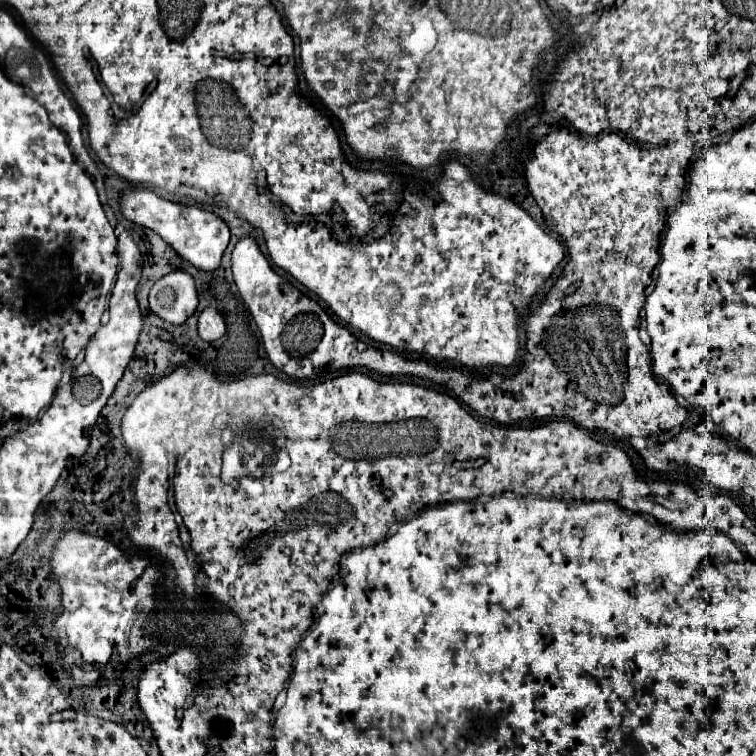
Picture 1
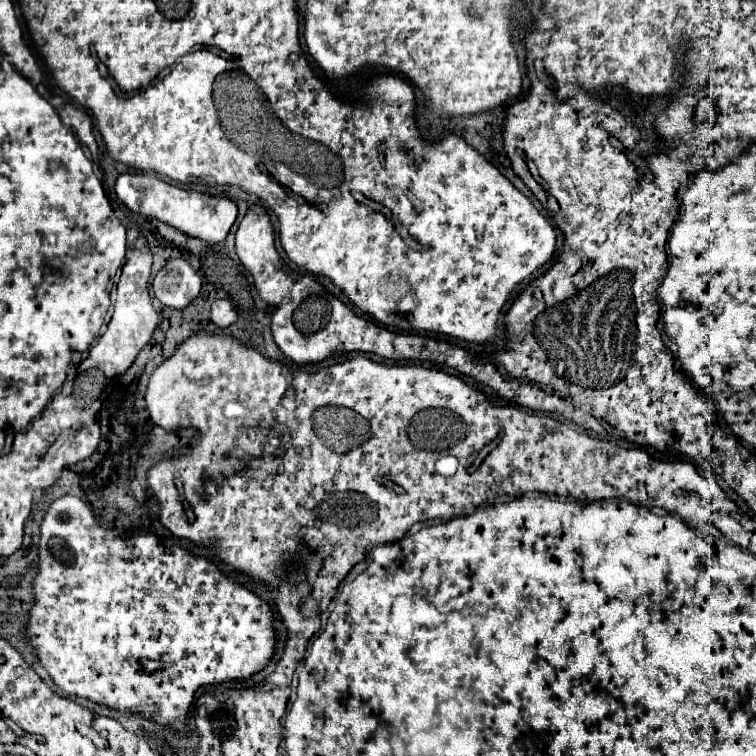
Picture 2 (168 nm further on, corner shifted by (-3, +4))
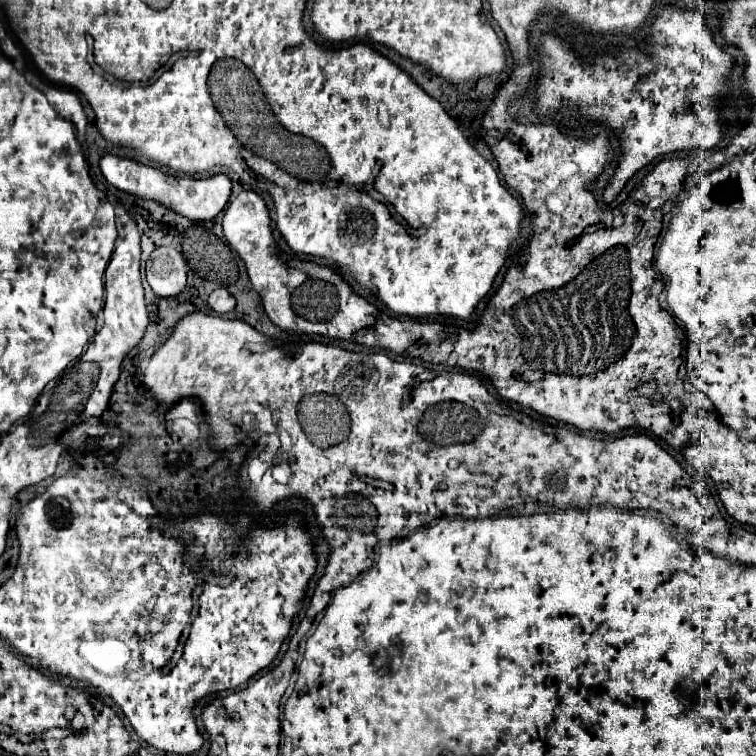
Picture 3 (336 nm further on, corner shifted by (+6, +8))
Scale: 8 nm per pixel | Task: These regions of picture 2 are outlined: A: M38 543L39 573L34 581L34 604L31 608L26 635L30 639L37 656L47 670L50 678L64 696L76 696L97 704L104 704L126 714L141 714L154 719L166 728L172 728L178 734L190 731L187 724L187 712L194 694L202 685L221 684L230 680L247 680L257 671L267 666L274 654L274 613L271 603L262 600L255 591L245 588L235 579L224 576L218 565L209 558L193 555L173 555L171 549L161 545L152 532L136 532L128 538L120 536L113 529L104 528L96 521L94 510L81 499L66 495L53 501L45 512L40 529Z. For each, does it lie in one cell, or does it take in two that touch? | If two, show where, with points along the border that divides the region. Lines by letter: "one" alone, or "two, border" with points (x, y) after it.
A: one

